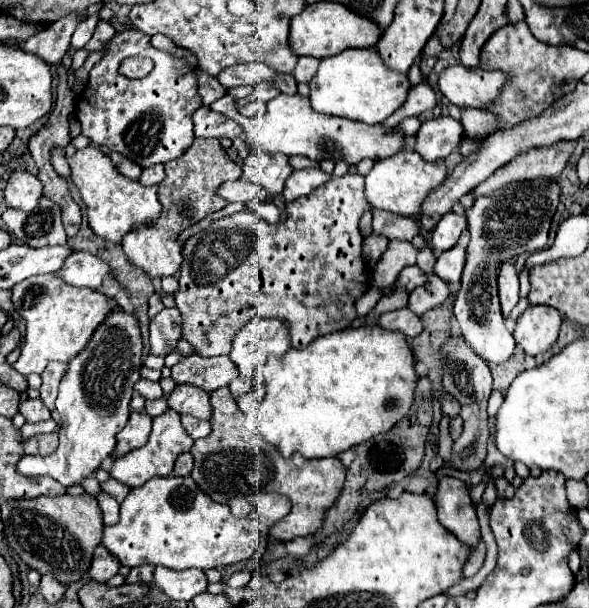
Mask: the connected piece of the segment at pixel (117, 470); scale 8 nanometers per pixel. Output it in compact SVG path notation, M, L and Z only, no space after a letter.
M168 409L166 413L162 413L160 417L154 419L152 423L152 433L150 433L150 439L144 447L140 449L134 449L130 453L126 453L122 459L116 459L110 467L110 475L128 485L130 489L132 487L142 487L146 481L150 481L152 477L168 477L174 469L174 461L180 453L184 451L190 451L194 439L186 433L186 429L182 427L182 421L180 421L180 413L176 413L174 409Z

